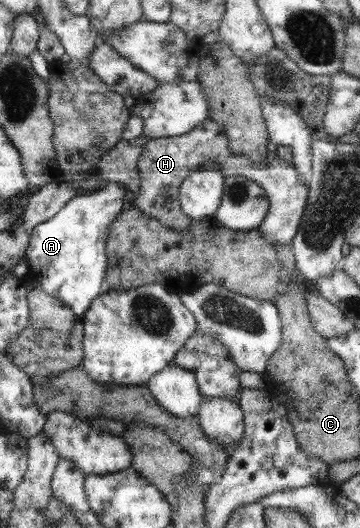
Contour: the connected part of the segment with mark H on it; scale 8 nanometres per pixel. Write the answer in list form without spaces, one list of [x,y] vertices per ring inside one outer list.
[[[204,119],[196,128],[177,137],[150,139],[144,143],[142,154],[137,165],[141,178],[140,190],[134,193],[135,208],[156,218],[164,226],[184,232],[193,223],[187,214],[184,214],[179,203],[180,183],[192,172],[202,167],[208,161],[216,161],[218,155],[228,149],[229,140],[225,128],[215,120]]]

